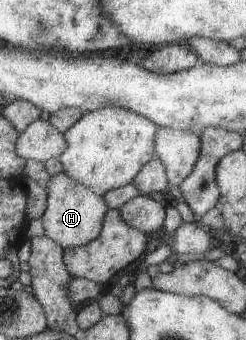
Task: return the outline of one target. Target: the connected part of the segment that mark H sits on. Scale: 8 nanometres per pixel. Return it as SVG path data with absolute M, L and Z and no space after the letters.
M63 171L53 176L50 176L43 183L46 192L46 205L41 215L41 224L43 225L44 235L49 237L54 243L57 243L61 248L78 247L96 239L100 233L102 220L108 206L105 204L101 195L95 194L89 187L83 186L75 179L69 178Z

